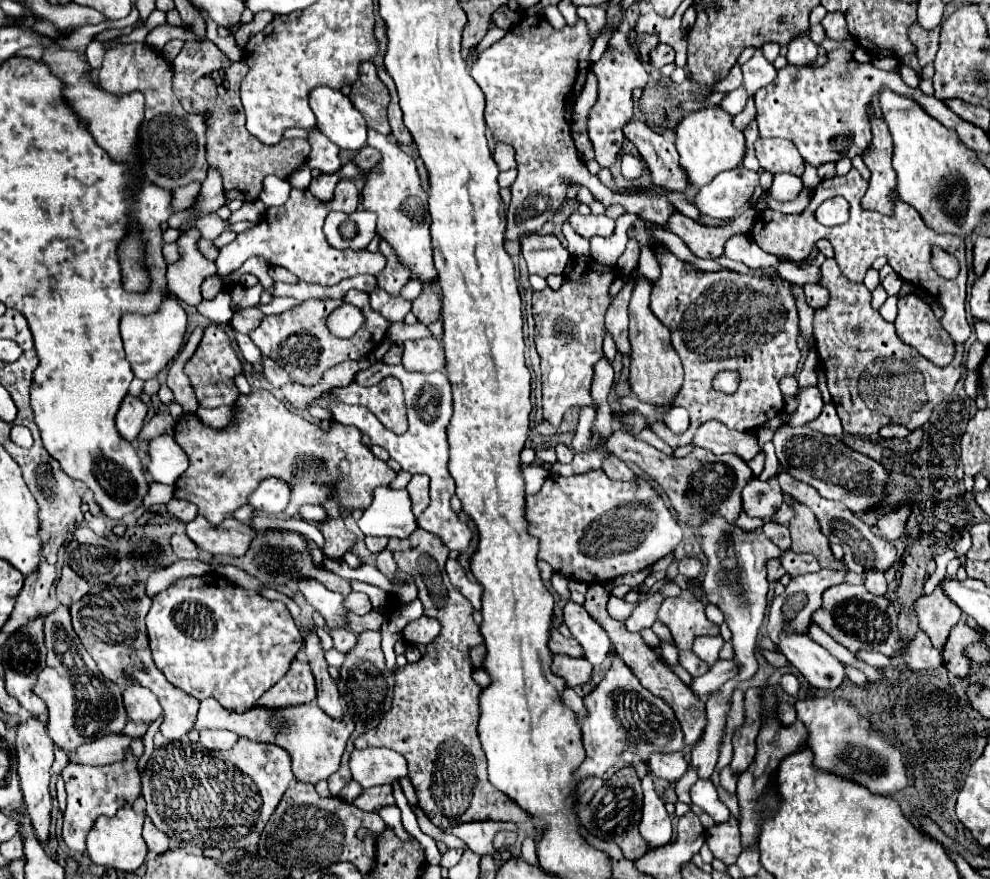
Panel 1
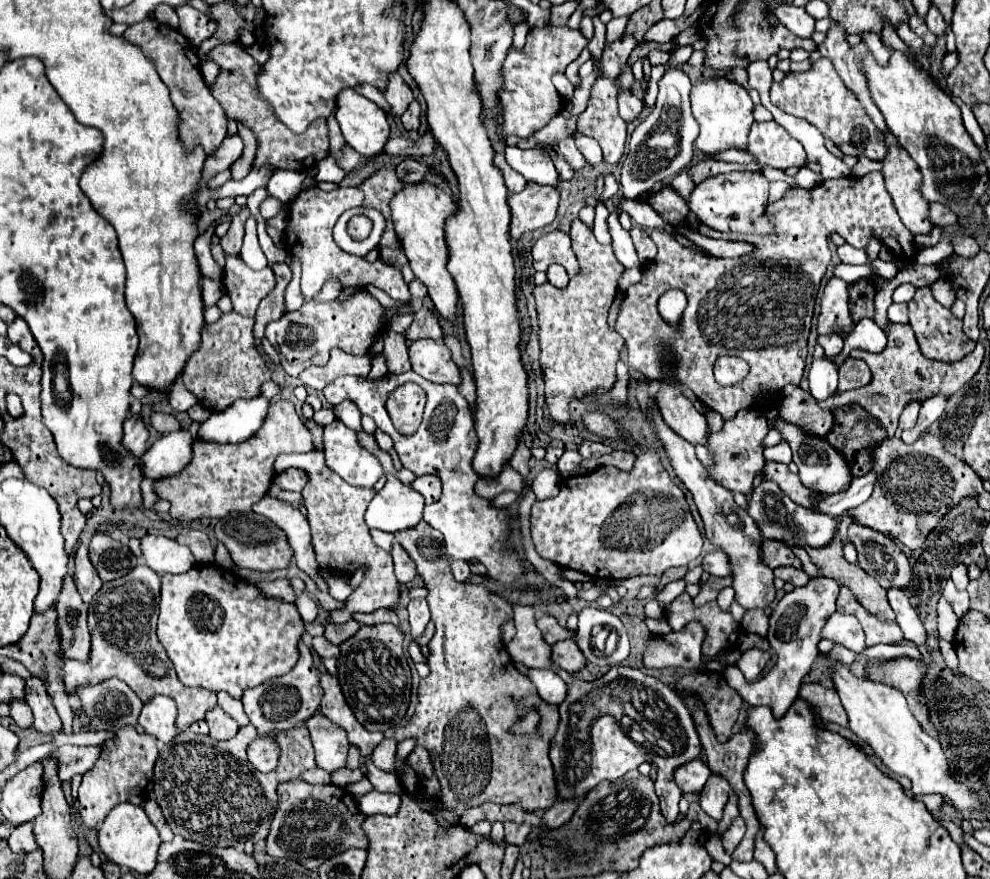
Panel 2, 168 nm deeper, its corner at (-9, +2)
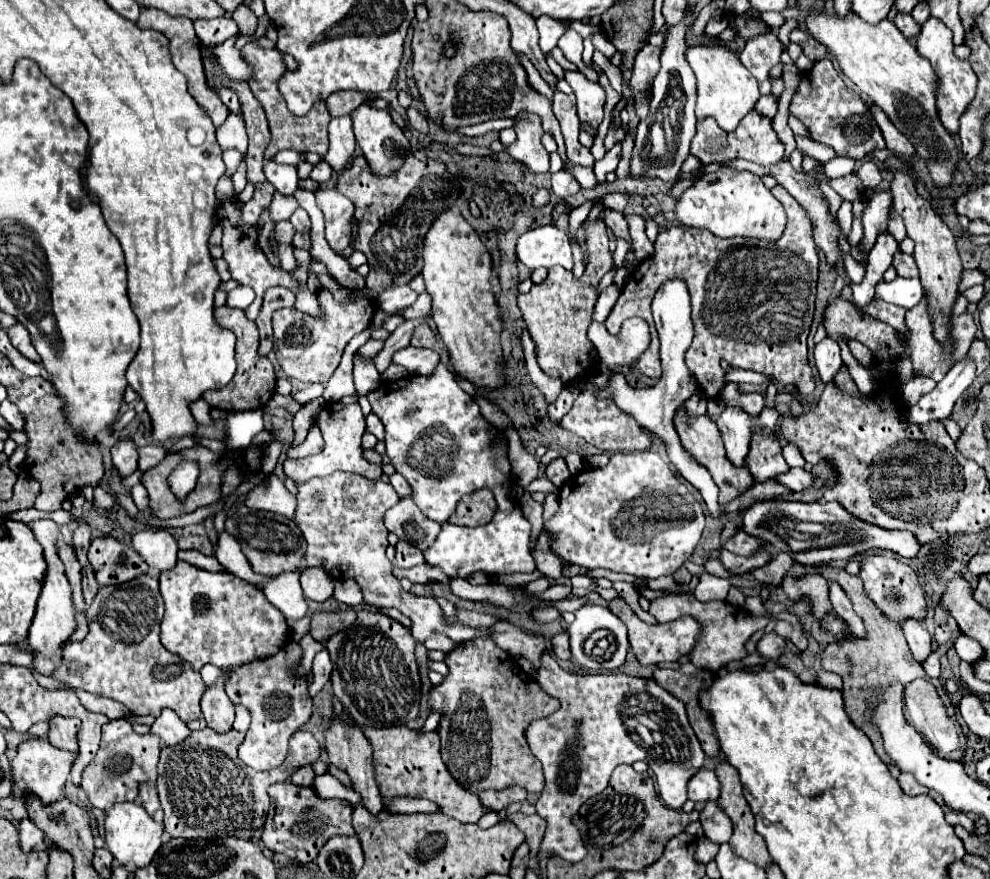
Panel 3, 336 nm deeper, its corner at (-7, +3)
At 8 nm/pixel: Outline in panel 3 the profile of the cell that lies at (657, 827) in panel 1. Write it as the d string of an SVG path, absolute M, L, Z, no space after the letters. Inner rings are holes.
M544 650L540 656L540 668L538 668L536 680L538 684L542 684L544 692L560 700L558 712L554 712L548 718L536 720L534 724L530 724L526 732L528 744L534 756L542 762L544 776L546 776L546 786L536 802L538 814L548 822L546 834L540 844L540 852L558 854L568 862L578 862L586 856L586 848L582 844L580 832L576 826L572 826L570 820L588 798L596 796L608 786L612 772L620 764L624 764L624 756L642 756L638 760L644 760L654 770L656 782L658 782L658 794L664 800L664 804L676 810L682 808L682 804L688 800L686 782L690 780L690 776L694 776L694 772L702 768L704 752L698 738L694 736L694 730L690 728L686 708L678 698L666 692L654 678L628 676L618 670L602 672L602 674L570 674L558 666L558 662L550 656L548 650Z

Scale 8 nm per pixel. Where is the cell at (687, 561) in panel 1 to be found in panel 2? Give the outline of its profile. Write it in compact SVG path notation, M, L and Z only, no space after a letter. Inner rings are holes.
M720 549L710 553L710 555L706 555L702 565L704 565L704 571L710 573L710 575L726 577L726 575L732 573L732 565L728 565L728 557L724 557L724 553L720 553Z

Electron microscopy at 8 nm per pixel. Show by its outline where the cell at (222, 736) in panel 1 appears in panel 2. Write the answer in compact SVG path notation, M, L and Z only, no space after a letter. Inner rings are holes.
M218 705L206 713L206 723L210 727L210 735L218 741L232 739L238 733L238 723L228 717L228 713L224 713Z

